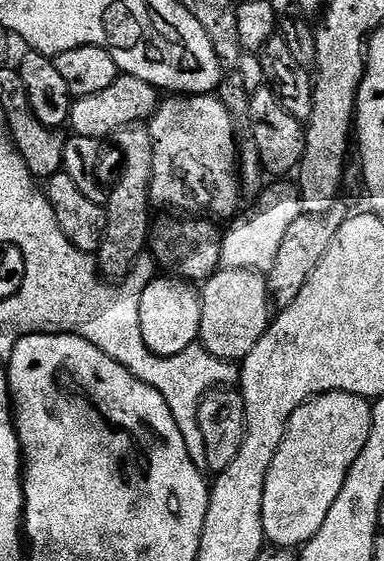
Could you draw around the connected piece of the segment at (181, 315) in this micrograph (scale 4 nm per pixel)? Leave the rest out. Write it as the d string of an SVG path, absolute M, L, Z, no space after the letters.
M169 273L159 274L140 293L140 333L154 355L170 358L199 342L202 296L193 282Z

